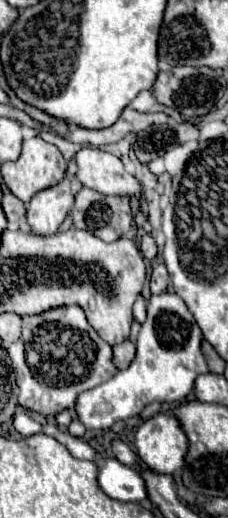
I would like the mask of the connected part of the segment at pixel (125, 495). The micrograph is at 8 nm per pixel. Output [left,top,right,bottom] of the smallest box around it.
[98,458,146,502]

